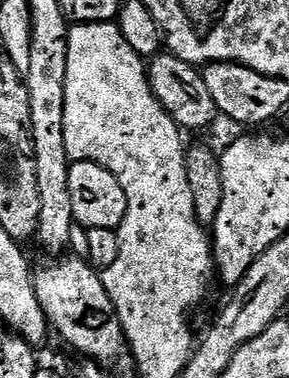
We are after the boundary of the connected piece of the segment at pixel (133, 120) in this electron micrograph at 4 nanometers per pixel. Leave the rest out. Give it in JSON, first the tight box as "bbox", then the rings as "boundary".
{"bbox":[63,22,212,360],"boundary":[[[78,22],[69,29],[68,35],[66,37],[66,45],[68,46],[68,58],[66,59],[66,81],[64,82],[64,120],[63,120],[63,140],[64,146],[66,147],[66,155],[71,161],[77,162],[80,160],[90,160],[93,164],[99,164],[104,166],[114,177],[120,182],[120,186],[124,190],[126,195],[126,213],[122,219],[122,224],[117,228],[118,234],[118,257],[116,262],[112,262],[112,266],[108,266],[101,273],[102,281],[104,286],[108,290],[108,294],[112,298],[112,306],[116,310],[116,314],[120,318],[122,323],[122,329],[126,332],[126,343],[132,353],[132,356],[146,356],[146,360],[150,360],[150,356],[154,356],[154,360],[158,360],[158,348],[162,348],[162,336],[166,336],[166,332],[170,332],[170,320],[174,320],[174,316],[178,316],[178,288],[182,288],[182,276],[186,276],[186,268],[190,268],[190,260],[198,260],[198,256],[206,256],[210,250],[212,250],[212,240],[208,235],[207,229],[203,224],[198,221],[196,210],[194,209],[193,204],[193,194],[192,190],[189,189],[188,184],[188,174],[185,172],[185,160],[186,160],[186,151],[187,149],[182,146],[182,136],[183,133],[180,131],[177,122],[173,120],[170,115],[167,114],[165,110],[160,106],[160,102],[155,98],[154,91],[150,89],[150,80],[148,77],[148,68],[144,63],[143,57],[140,57],[136,54],[136,50],[132,50],[132,46],[128,46],[128,42],[124,42],[124,34],[120,34],[117,23],[114,22],[103,22],[101,24],[88,24],[85,22]]]}

